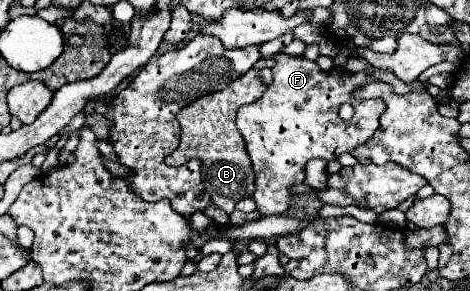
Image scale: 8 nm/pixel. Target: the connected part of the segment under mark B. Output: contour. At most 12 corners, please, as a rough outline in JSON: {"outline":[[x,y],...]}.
{"outline":[[251,69],[177,113],[165,163],[203,163],[227,215],[253,197],[255,173],[235,127],[267,85]]}

